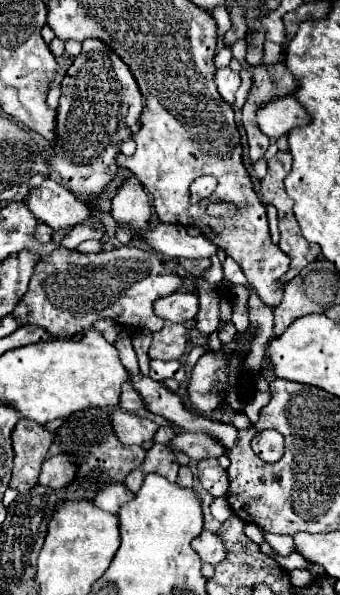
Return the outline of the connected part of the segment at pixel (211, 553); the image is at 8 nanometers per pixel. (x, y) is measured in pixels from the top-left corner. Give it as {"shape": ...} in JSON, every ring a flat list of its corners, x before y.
{"shape":[[206,530,192,542,192,548,198,552,198,556,200,556,202,562,208,562,212,566,220,564,226,558,224,542,216,534,206,532]]}

